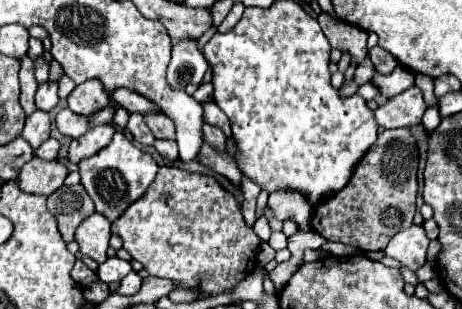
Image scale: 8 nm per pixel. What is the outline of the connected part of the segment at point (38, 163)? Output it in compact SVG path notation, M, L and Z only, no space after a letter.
M32 158L28 164L22 166L20 174L16 176L20 190L28 194L44 194L50 196L56 188L64 184L68 170L58 160L40 160Z

